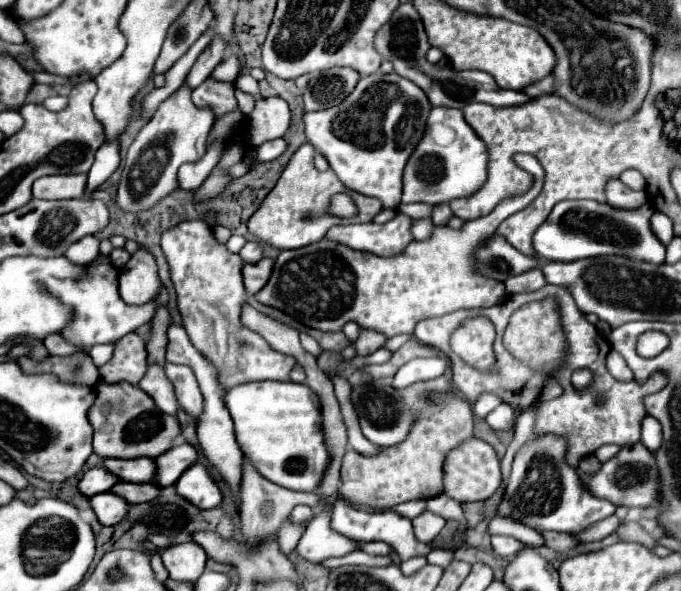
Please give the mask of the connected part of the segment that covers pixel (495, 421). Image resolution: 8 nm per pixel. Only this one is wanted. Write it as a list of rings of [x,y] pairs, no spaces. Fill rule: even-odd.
[[[501,403],[495,411],[491,411],[487,415],[487,423],[495,429],[495,431],[511,431],[513,423],[515,423],[515,411],[509,409],[509,405]]]

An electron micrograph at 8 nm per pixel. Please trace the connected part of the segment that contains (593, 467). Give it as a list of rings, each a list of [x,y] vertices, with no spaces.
[[[591,455],[591,457],[585,457],[585,459],[579,463],[579,471],[581,471],[581,473],[595,475],[599,469],[601,469],[601,463],[599,463],[593,455]]]

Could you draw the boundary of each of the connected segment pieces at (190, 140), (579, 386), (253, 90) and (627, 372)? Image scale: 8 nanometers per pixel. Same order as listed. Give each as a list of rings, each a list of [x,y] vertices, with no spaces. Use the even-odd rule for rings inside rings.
[[[185,85],[165,99],[149,123],[139,131],[127,151],[127,163],[117,189],[117,205],[125,213],[139,213],[153,209],[163,197],[179,187],[177,171],[183,163],[197,163],[207,149],[209,129],[213,127],[213,113],[209,109],[195,109],[191,89]]]
[[[587,369],[576,370],[572,375],[572,383],[577,391],[587,388],[593,379],[592,373]]]
[[[245,73],[238,77],[234,85],[236,89],[242,92],[259,97],[259,83],[257,83],[257,81],[251,77],[249,73]]]
[[[609,351],[609,355],[607,355],[607,369],[609,369],[609,373],[615,377],[615,379],[619,379],[619,381],[631,381],[633,379],[633,373],[631,373],[631,369],[627,367],[627,363],[623,361],[623,357],[617,353],[617,351]]]

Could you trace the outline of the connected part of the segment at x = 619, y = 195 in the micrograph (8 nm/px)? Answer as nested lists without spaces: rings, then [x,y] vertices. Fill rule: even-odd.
[[[613,179],[605,187],[607,203],[615,205],[615,209],[639,209],[639,205],[647,203],[645,191],[631,191],[619,179]]]

